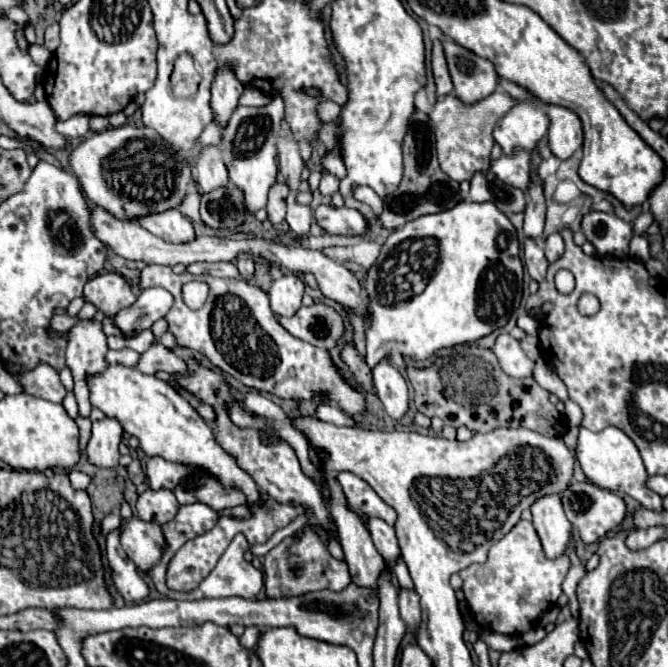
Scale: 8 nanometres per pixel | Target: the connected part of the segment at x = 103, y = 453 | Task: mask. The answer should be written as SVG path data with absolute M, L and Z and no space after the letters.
M104 418L104 420L96 420L92 422L92 436L88 440L88 460L94 466L100 468L112 468L118 464L120 452L120 440L122 440L122 424L116 418Z

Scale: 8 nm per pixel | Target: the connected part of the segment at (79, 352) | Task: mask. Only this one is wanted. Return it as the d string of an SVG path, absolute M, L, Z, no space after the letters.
M80 320L70 328L66 364L74 376L74 396L82 416L90 416L92 408L88 396L88 376L98 376L104 368L108 368L106 352L108 342L100 320Z

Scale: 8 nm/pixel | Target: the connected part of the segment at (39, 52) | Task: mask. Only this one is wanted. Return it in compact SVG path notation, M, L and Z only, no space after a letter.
M34 44L34 46L30 46L30 56L32 56L32 60L38 64L38 66L46 66L48 64L48 60L50 60L50 56L52 56L52 52L48 52L48 48L44 48L44 46L38 46L38 44Z

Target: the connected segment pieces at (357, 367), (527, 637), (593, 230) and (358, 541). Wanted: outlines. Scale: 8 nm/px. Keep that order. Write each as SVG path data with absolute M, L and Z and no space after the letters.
M344 346L344 350L342 350L342 360L344 360L344 362L348 364L348 368L352 370L354 380L356 380L356 386L364 386L366 390L374 390L374 388L372 388L370 370L368 370L366 362L362 360L362 356L356 352L356 348Z
M532 628L532 630L528 630L528 632L524 632L520 638L522 638L522 642L524 644L536 644L536 642L540 642L542 638L546 636L546 632L544 632L544 628Z
M590 210L582 216L580 228L600 256L628 256L632 226L618 216Z
M326 476L328 480L328 486L330 486L330 492L332 492L332 504L330 504L330 514L338 526L338 534L340 534L340 544L342 544L342 550L346 554L346 564L348 564L348 570L352 572L352 582L354 584L360 584L362 588L372 588L376 590L376 580L380 580L380 572L384 572L384 558L376 552L374 544L372 544L372 538L368 536L368 530L366 526L362 524L362 520L350 512L348 508L348 502L342 494L342 488L340 484L332 478L332 476Z

